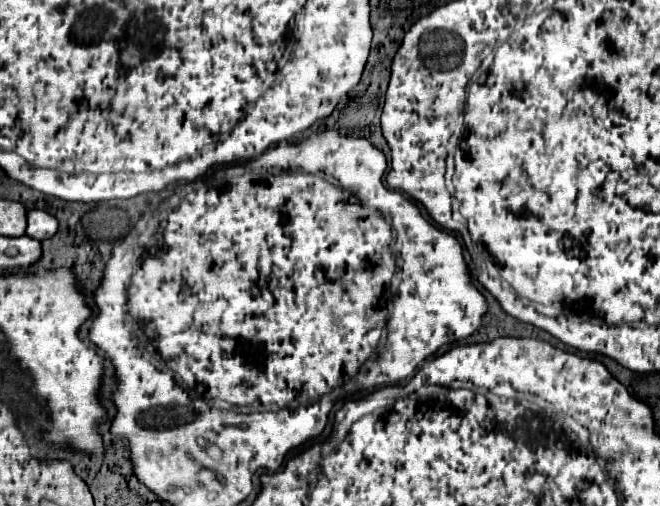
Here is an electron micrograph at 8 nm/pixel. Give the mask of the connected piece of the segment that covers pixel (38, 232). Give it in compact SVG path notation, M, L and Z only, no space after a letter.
M33 208L27 212L27 236L35 240L51 238L57 232L57 220L45 210Z

